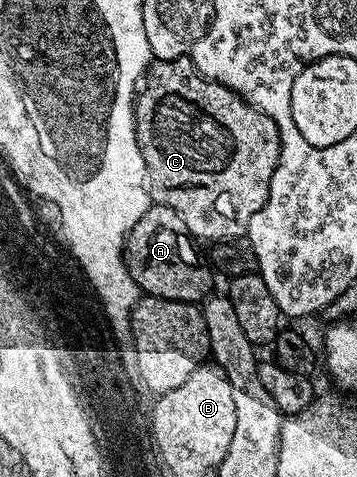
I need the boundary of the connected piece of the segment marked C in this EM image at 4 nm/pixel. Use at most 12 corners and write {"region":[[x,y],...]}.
{"region":[[186,57],[135,104],[149,199],[243,239],[278,124]]}

